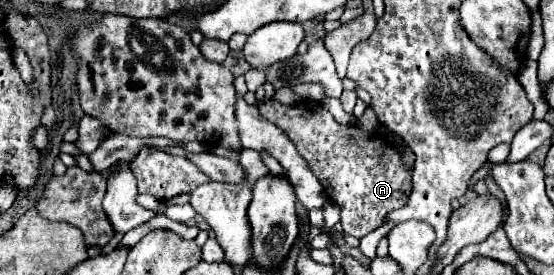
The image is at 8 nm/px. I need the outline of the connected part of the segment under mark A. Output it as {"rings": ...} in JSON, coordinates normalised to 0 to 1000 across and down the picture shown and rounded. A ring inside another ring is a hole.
{"rings":[[[486,360],[478,382],[468,382],[468,404],[482,440],[493,440],[500,462],[507,462],[507,469],[514,469],[514,484],[522,484],[522,505],[536,527],[536,542],[551,571],[551,585],[558,585],[569,644],[583,673],[587,709],[616,753],[616,818],[619,818],[623,855],[637,855],[644,869],[659,862],[662,847],[670,847],[691,818],[699,775],[706,775],[735,738],[742,629],[724,593],[724,564],[713,549],[709,520],[699,513],[691,491],[662,484],[662,476],[648,469],[644,455],[630,455],[630,462],[612,455],[601,433],[601,418],[590,396],[583,396],[583,382],[576,367],[543,367],[543,375],[522,389],[522,382],[507,382],[496,360]]]}

